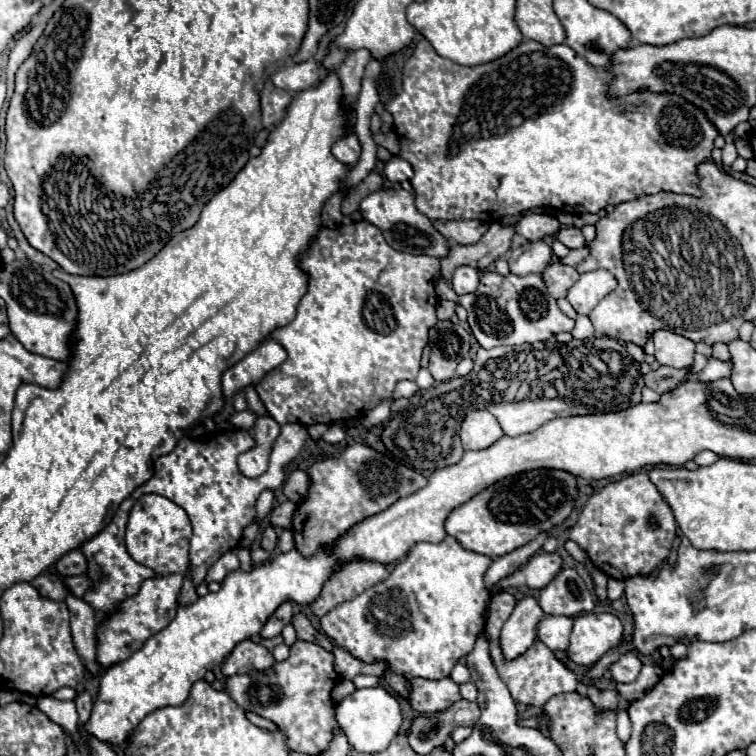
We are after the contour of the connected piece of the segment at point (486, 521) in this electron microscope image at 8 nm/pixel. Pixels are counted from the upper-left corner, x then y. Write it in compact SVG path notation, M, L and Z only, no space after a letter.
M529 470L503 478L481 490L469 502L451 510L445 532L463 548L497 558L531 542L537 534L561 524L573 510L577 496L575 476L563 470Z

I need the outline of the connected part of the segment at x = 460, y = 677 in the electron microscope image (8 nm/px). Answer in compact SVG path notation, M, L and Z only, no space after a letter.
M459 662L459 664L453 668L451 680L457 682L457 684L463 684L463 682L469 682L469 680L471 680L471 674L469 674L469 670L467 670L467 666L465 666L463 662Z

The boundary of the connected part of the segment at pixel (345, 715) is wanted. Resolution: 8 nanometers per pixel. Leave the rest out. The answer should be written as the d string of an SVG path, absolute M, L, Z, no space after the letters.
M363 688L363 690L355 690L337 704L335 720L341 726L341 730L347 734L349 744L357 752L375 754L375 752L383 752L391 744L391 740L399 732L403 718L401 718L399 702L393 694L389 694L385 688Z

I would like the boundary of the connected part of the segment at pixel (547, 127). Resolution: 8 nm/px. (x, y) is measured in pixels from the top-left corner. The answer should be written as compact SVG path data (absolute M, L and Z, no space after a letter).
M425 38L419 40L411 58L405 62L405 68L403 68L403 92L385 104L385 108L393 114L395 130L401 140L401 158L407 160L415 172L411 186L415 190L417 210L423 212L429 220L443 218L443 220L493 222L503 216L519 215L531 208L555 208L555 210L565 210L571 214L599 212L607 204L617 206L621 202L635 200L647 194L657 194L661 190L677 192L677 194L699 194L697 164L711 160L713 140L719 134L715 126L711 126L711 120L707 118L707 114L703 114L703 110L699 110L697 106L691 106L677 94L653 94L647 88L641 88L627 96L609 96L609 84L611 84L609 70L591 66L585 58L575 54L567 44L543 46L539 42L525 40L499 60L479 64L479 66L459 66L439 56Z

